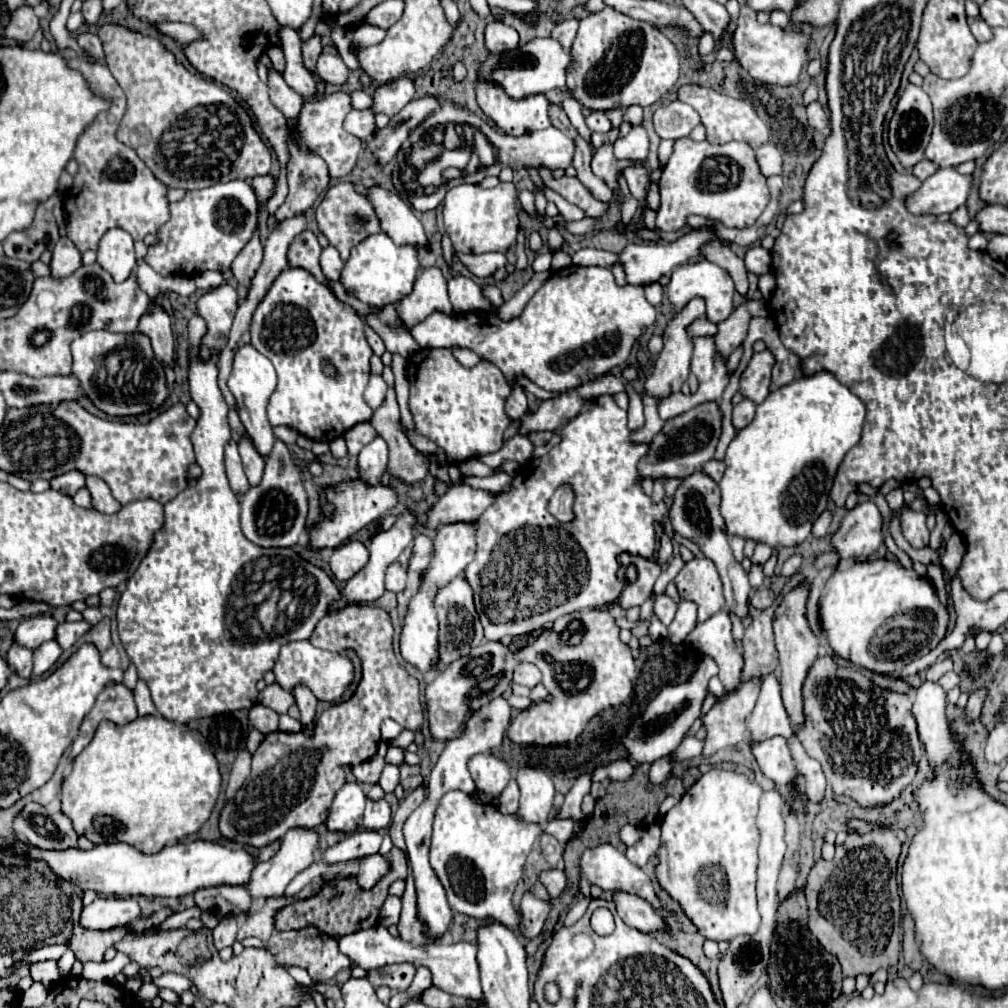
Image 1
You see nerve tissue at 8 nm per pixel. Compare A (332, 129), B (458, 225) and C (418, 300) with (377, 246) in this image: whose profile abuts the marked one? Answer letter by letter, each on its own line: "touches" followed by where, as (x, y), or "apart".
A: apart
B: apart
C: touches (412, 287)

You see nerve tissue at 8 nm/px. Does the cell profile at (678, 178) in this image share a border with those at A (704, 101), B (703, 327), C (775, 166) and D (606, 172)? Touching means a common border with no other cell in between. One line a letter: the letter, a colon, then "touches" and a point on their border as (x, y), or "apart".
A: touches (730, 141)
B: apart
C: touches (758, 165)
D: apart

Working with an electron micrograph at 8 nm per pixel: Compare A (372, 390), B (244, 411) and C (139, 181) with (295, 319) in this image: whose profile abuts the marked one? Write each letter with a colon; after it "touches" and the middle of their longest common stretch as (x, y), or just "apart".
A: touches (363, 392)
B: touches (276, 380)
C: apart

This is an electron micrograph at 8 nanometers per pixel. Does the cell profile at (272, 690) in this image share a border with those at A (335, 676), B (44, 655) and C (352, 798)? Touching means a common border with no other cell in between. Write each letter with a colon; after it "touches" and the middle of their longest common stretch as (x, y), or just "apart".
A: touches (283, 687)
B: apart
C: apart

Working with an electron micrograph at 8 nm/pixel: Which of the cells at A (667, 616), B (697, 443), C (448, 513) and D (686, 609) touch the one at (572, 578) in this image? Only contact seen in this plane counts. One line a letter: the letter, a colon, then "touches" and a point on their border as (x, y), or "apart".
A: apart
B: touches (640, 462)
C: touches (485, 508)
D: apart

